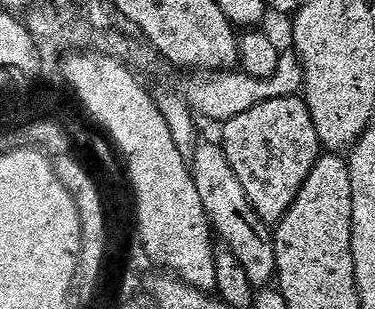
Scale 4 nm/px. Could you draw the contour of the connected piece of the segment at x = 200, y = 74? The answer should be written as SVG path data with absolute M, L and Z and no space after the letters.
M284 51L278 59L278 67L274 67L274 75L269 77L255 77L243 71L196 71L189 77L192 78L182 88L188 104L201 118L209 117L212 121L223 123L242 115L242 111L250 111L250 107L258 103L297 96L304 87L304 66L300 64L300 56L295 51Z

